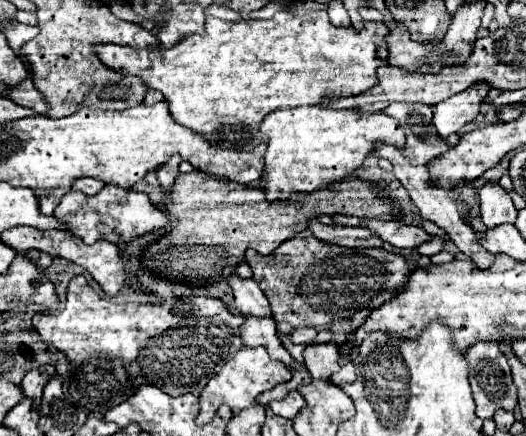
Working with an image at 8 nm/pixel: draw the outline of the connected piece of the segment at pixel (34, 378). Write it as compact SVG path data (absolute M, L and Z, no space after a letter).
M43 365L41 369L35 369L31 373L27 373L27 377L21 383L21 389L25 393L25 397L31 397L33 401L39 401L43 395L43 387L47 385L47 381L55 375L55 367L53 365Z

